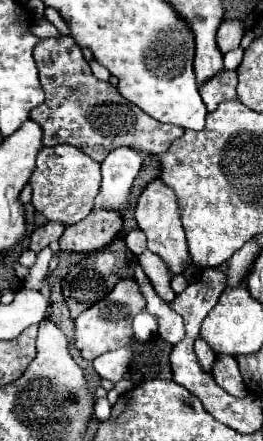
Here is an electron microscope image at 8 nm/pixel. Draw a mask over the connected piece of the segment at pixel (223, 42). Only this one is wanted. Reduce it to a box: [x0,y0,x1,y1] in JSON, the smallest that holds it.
[217,21,243,53]

